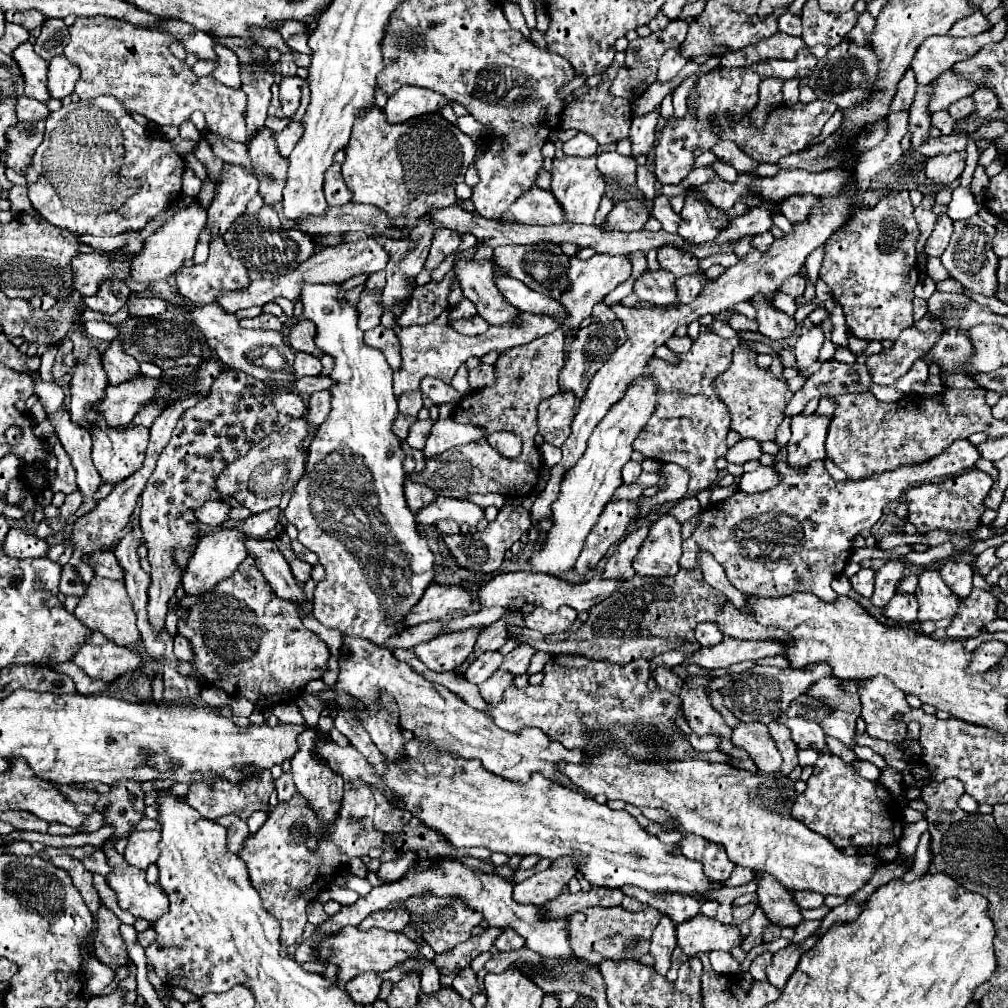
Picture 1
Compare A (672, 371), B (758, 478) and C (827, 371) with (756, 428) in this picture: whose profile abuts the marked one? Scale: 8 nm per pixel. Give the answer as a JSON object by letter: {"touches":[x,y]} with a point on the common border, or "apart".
{"A":{"touches":[718,393]},"B":"apart","C":{"touches":[787,404]}}

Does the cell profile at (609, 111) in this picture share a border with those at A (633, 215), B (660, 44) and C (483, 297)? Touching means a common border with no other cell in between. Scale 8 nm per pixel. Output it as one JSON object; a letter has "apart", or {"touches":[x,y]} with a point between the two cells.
{"A":"apart","B":{"touches":[617,97]},"C":"apart"}

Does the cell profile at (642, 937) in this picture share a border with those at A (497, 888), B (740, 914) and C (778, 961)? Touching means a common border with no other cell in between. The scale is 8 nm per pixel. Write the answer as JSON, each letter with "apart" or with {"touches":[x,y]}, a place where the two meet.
{"A":{"touches":[568,941]},"B":"apart","C":"apart"}

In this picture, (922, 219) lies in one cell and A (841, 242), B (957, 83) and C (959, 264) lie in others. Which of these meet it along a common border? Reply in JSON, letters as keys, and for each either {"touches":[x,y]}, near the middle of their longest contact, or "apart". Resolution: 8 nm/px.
{"A":{"touches":[918,230]},"B":"apart","C":"apart"}

